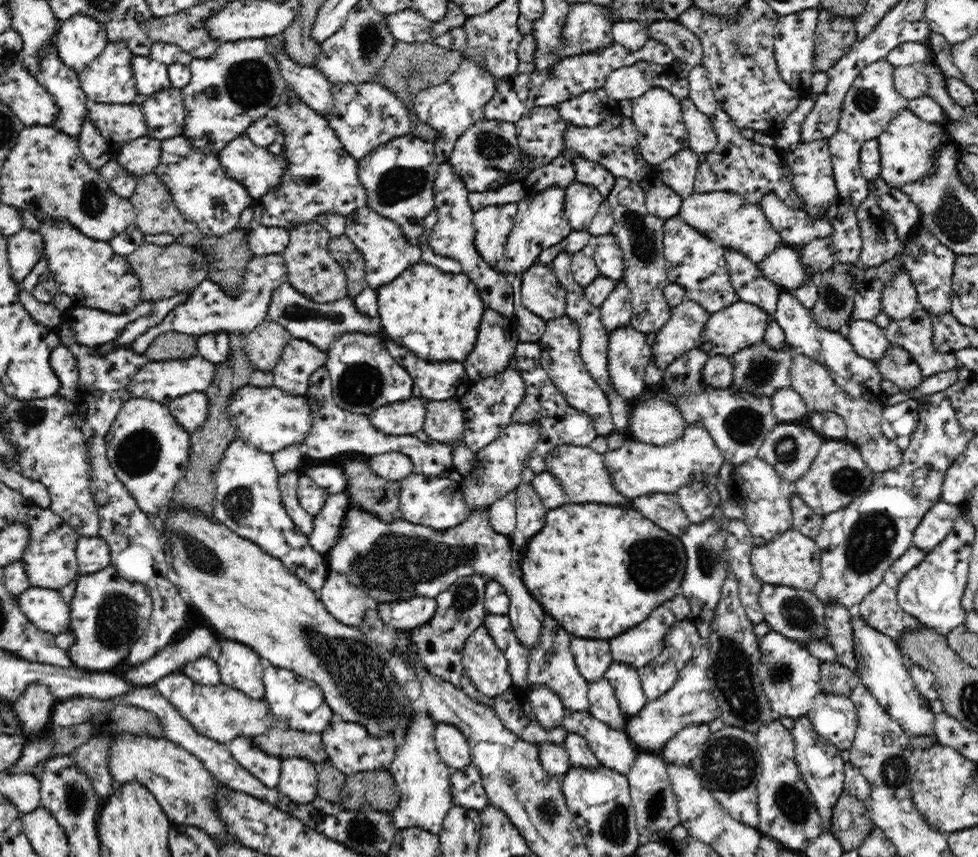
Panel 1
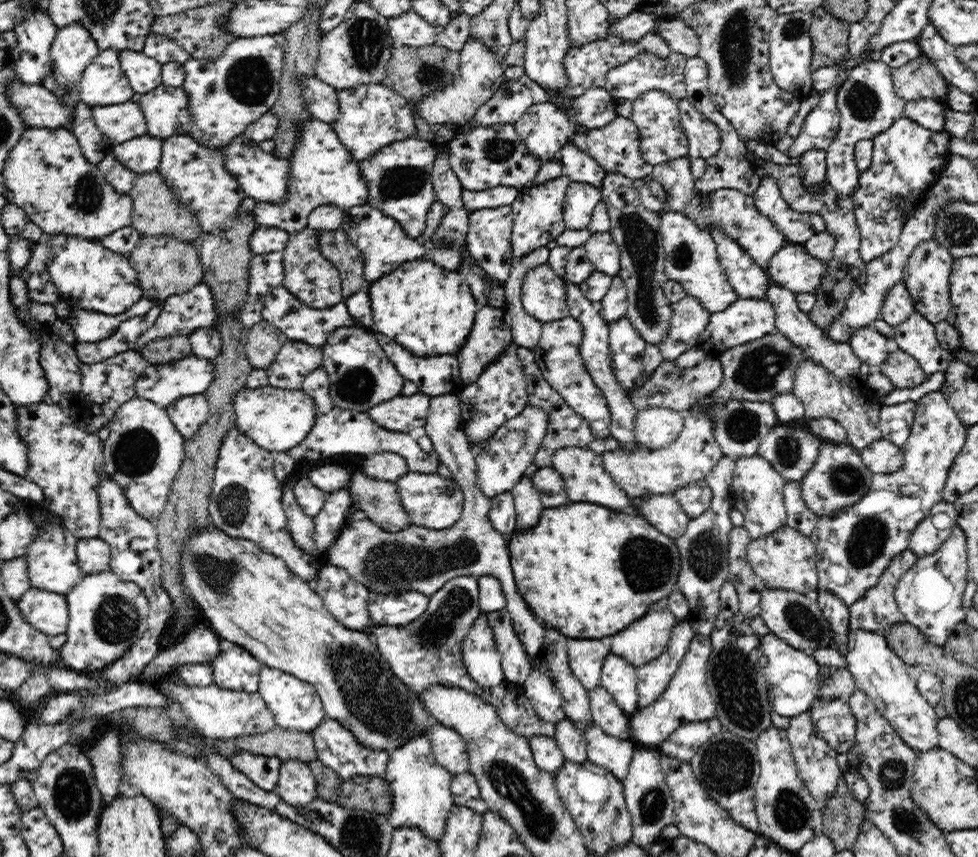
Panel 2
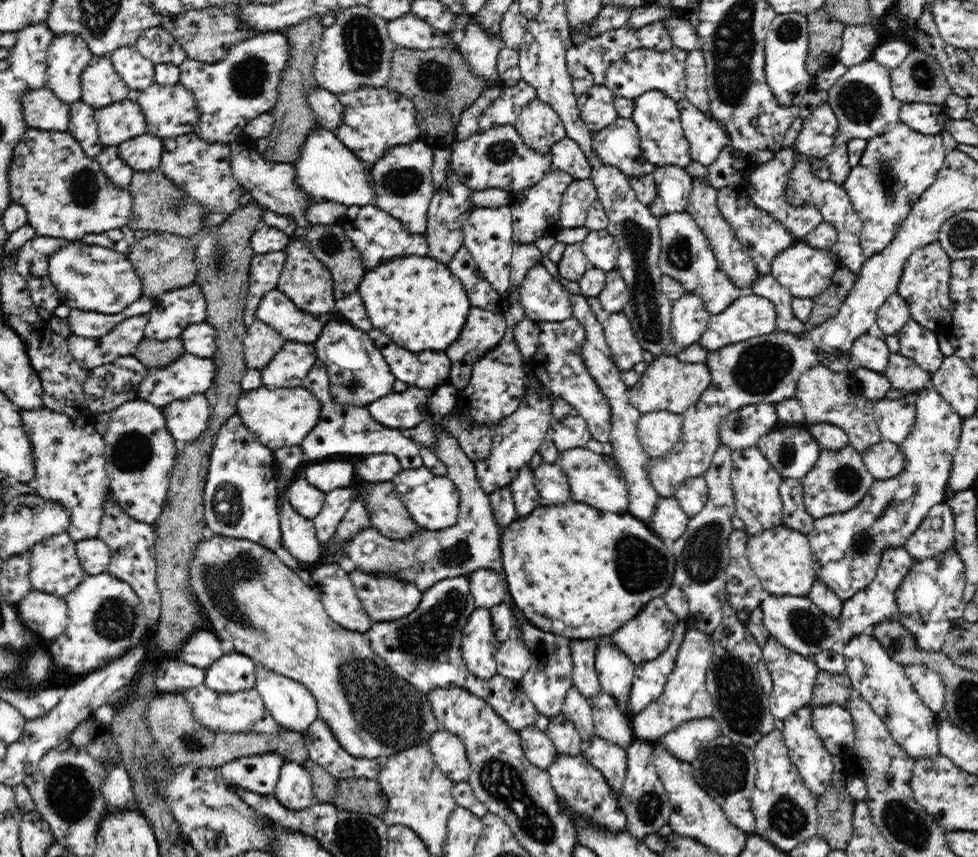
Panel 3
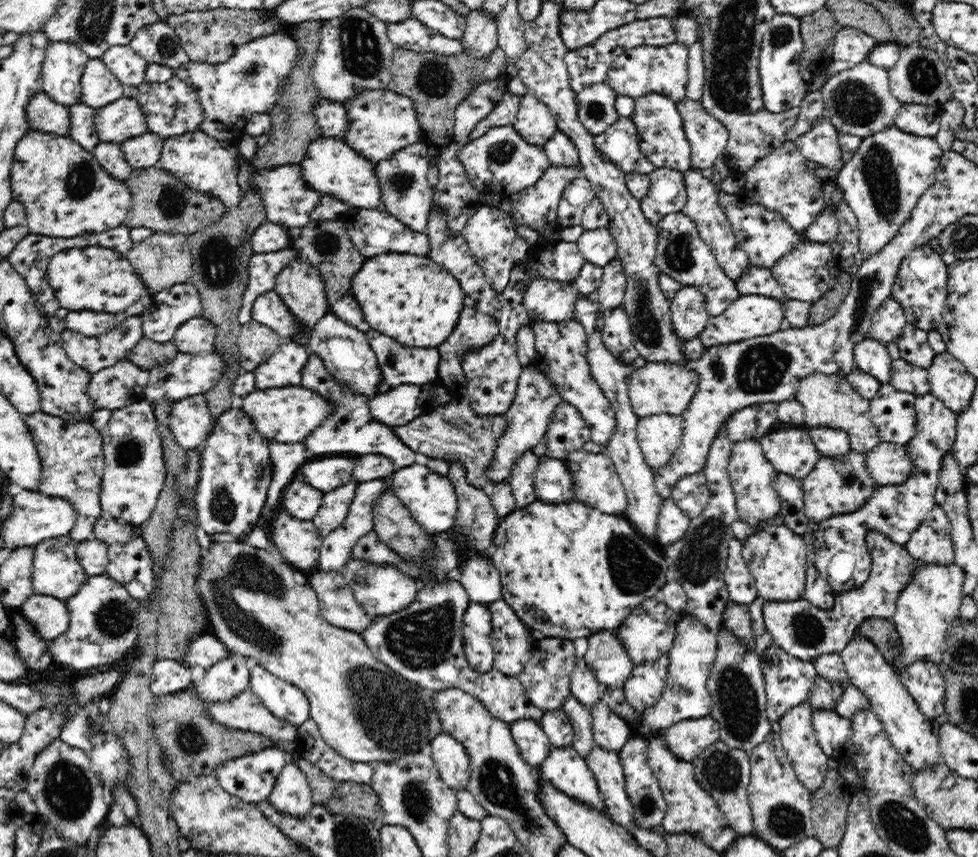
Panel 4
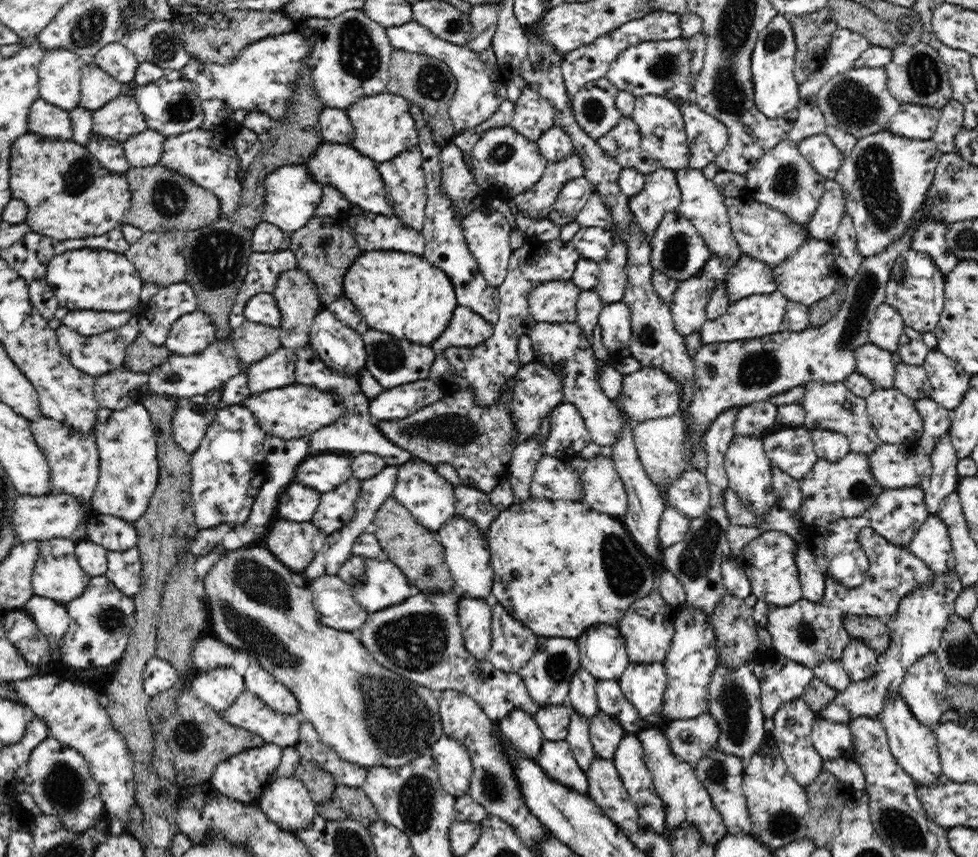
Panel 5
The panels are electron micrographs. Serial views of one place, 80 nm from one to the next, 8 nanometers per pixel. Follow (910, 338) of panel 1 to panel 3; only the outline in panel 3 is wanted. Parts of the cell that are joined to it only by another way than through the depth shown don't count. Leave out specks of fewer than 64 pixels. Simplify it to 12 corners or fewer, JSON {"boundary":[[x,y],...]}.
{"boundary":[[910,319],[896,334],[899,354],[926,372],[945,356],[935,333]]}

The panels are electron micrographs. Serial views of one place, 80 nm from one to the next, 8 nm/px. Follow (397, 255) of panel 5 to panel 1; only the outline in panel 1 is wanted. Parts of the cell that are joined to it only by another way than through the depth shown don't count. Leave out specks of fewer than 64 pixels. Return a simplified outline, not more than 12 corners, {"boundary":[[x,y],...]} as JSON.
{"boundary":[[416,262],[376,289],[382,332],[462,363],[485,306],[464,272]]}

